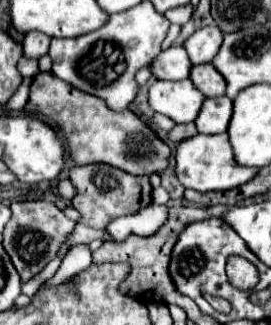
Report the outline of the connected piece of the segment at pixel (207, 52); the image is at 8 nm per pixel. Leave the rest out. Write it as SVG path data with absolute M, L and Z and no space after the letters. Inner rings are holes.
M210 24L210 26L204 26L200 30L196 30L186 42L184 42L184 48L188 52L188 58L192 62L192 66L198 66L198 64L206 64L206 62L212 62L212 58L216 56L220 44L222 44L222 32L220 28L216 28L216 24Z

